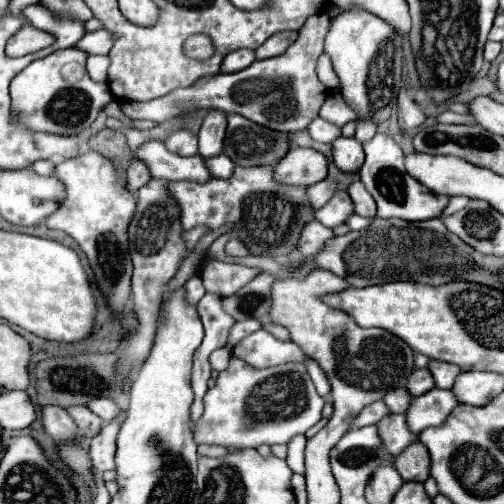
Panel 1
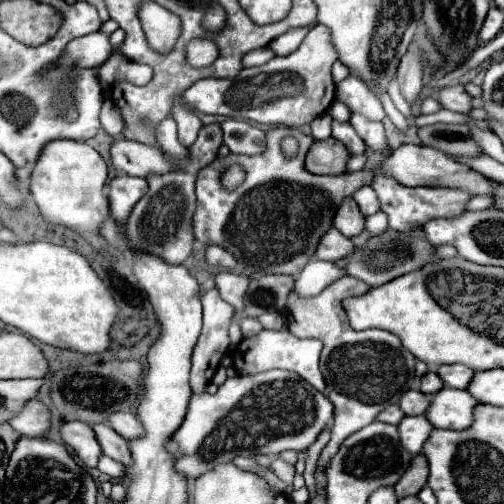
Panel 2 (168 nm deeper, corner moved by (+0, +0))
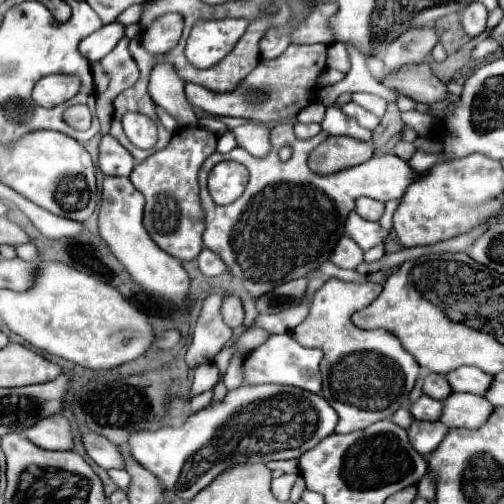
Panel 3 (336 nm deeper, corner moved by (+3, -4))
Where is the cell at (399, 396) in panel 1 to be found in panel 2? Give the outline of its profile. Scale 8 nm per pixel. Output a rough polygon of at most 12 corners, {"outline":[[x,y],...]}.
{"outline":[[408,390],[398,400],[406,416],[426,412],[430,398],[418,390]]}

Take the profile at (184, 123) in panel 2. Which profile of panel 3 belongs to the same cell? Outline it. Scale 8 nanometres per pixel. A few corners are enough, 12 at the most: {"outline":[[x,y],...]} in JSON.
{"outline":[[173,64],[151,70],[149,94],[181,126],[197,124]]}

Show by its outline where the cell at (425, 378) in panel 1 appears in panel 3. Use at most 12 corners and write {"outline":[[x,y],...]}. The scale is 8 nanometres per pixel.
{"outline":[[429,374],[423,392],[445,400],[453,390],[441,374]]}

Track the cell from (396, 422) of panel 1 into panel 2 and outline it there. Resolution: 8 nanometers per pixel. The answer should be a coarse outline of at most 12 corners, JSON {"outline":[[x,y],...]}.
{"outline":[[404,416],[400,444],[418,454],[432,432],[424,416]]}

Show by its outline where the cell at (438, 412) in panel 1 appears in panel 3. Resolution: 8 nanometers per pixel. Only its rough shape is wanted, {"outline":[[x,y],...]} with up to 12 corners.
{"outline":[[451,394],[443,404],[447,428],[479,428],[493,412],[489,400]]}

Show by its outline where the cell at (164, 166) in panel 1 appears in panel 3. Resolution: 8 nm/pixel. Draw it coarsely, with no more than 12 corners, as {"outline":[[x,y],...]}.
{"outline":[[113,136],[99,144],[105,176],[129,176],[133,156]]}

